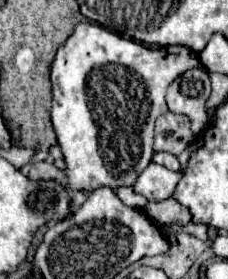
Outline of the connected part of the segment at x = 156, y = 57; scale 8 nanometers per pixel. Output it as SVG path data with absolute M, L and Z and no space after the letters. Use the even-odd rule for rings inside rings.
M80 21L72 35L60 45L50 67L52 83L52 125L66 161L64 189L94 191L100 187L120 189L132 187L138 175L148 167L154 155L154 121L164 115L166 87L190 69L200 69L202 61L198 53L184 45L170 47L144 47L138 41L120 37L106 27L98 27L92 21Z

